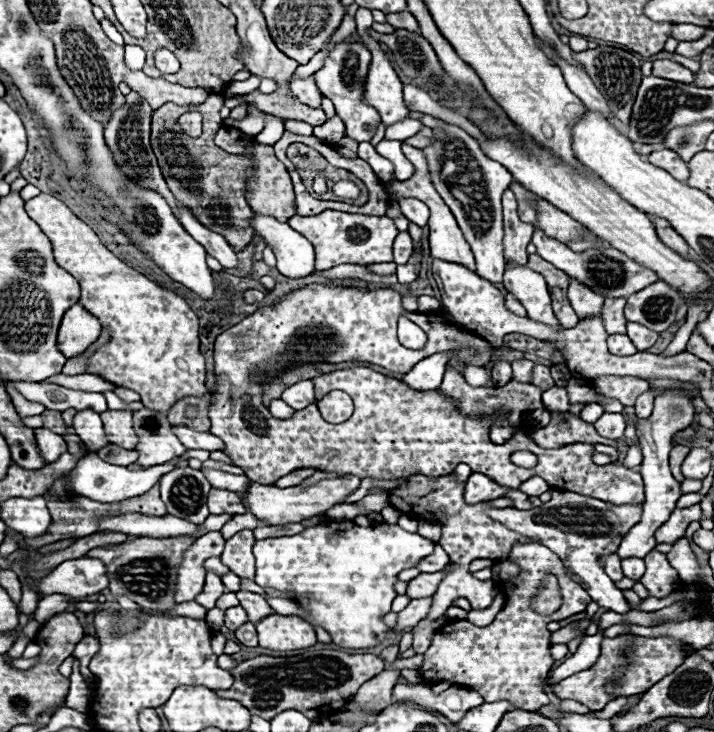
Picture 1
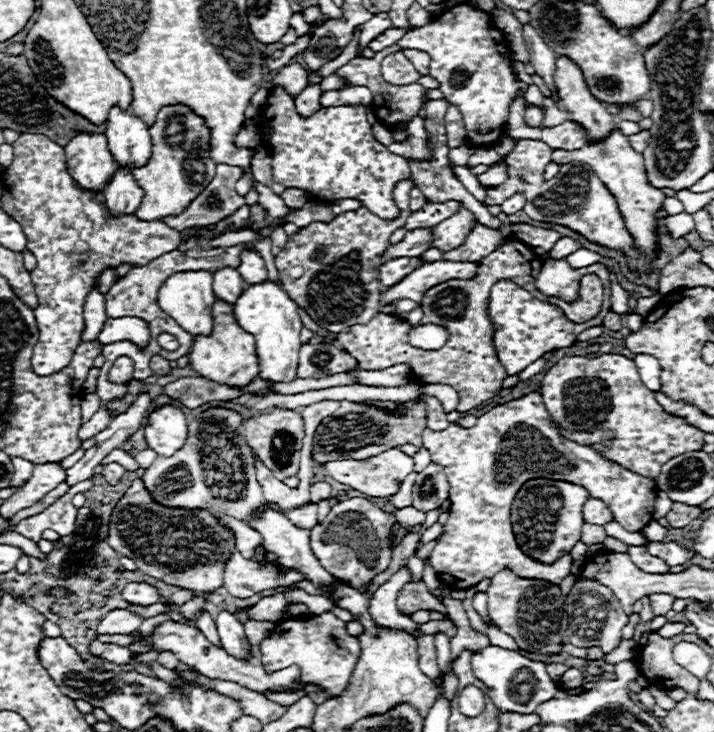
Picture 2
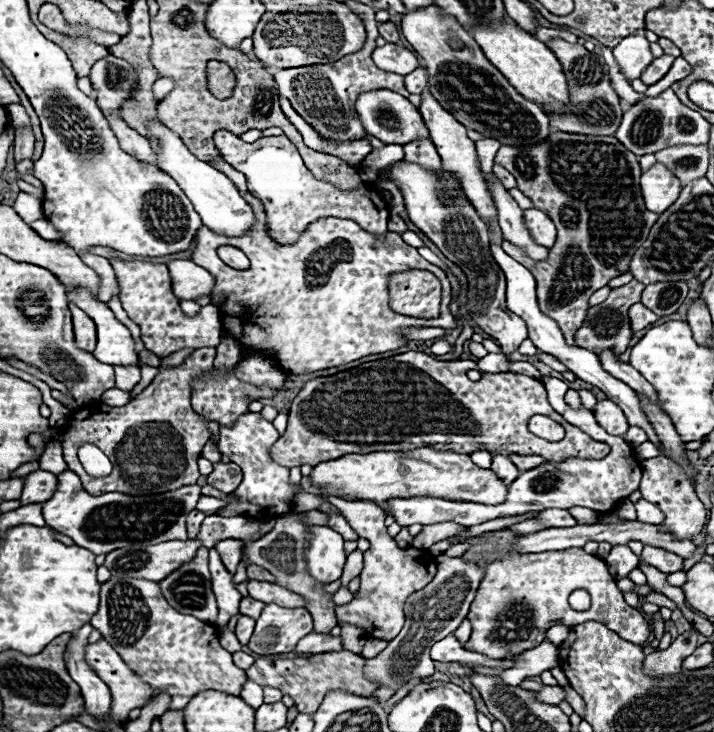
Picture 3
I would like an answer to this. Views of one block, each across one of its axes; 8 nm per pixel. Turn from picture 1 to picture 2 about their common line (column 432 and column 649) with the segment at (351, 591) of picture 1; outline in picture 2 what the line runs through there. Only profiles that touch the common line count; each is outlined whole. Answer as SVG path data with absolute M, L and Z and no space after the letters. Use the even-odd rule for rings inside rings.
M646 542L648 552L652 556L662 558L668 566L678 566L678 564L686 564L692 558L692 550L684 550L682 546L678 546L676 542Z

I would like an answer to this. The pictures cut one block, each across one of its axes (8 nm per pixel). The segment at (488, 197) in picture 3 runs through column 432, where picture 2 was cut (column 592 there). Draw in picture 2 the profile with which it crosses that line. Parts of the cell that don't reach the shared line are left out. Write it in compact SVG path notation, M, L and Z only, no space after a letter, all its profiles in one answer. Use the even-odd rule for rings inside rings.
M568 58L556 60L556 86L564 108L570 112L570 120L586 130L588 142L600 142L616 128L618 116L610 114L600 102L594 102L578 66L568 62Z

